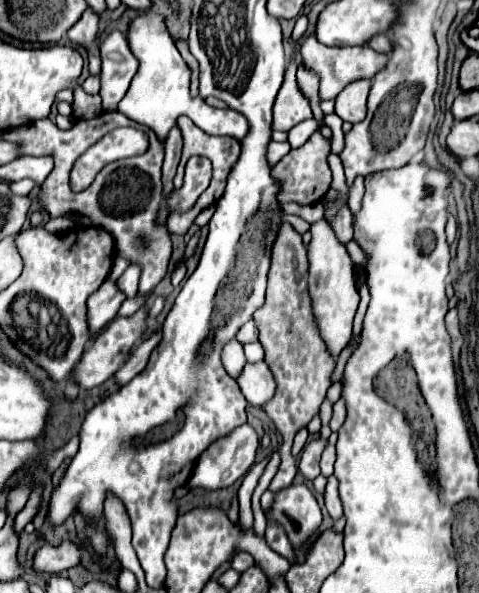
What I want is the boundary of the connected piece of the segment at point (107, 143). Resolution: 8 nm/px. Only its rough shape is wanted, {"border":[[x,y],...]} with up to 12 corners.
{"border":[[115,128],[73,164],[73,192],[85,190],[103,166],[149,148],[145,132]]}

